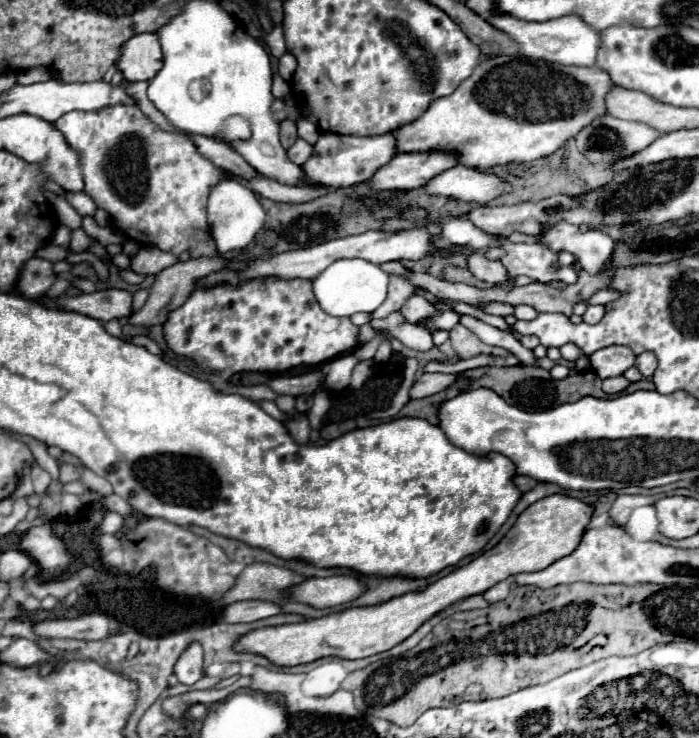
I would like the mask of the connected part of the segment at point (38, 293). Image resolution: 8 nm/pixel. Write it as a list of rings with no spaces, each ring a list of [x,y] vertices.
[[[30,258],[18,274],[16,280],[16,290],[20,296],[28,300],[42,298],[46,290],[52,286],[56,274],[52,272],[52,262],[42,260],[42,258]]]

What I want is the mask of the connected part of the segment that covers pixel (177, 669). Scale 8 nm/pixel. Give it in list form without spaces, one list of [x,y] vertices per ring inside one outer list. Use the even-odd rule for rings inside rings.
[[[198,642],[190,644],[178,658],[174,666],[174,674],[178,682],[192,686],[204,676],[204,666],[202,666],[202,646]]]

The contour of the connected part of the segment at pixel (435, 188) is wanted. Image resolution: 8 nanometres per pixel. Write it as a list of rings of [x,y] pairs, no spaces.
[[[454,166],[430,178],[424,186],[430,196],[448,196],[454,200],[488,204],[492,198],[512,192],[512,184],[494,172],[482,172],[468,166]]]

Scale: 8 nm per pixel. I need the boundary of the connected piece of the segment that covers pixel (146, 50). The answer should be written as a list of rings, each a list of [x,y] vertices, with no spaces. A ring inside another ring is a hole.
[[[136,34],[128,38],[118,50],[116,68],[128,82],[154,78],[156,72],[162,68],[162,52],[156,36]]]

